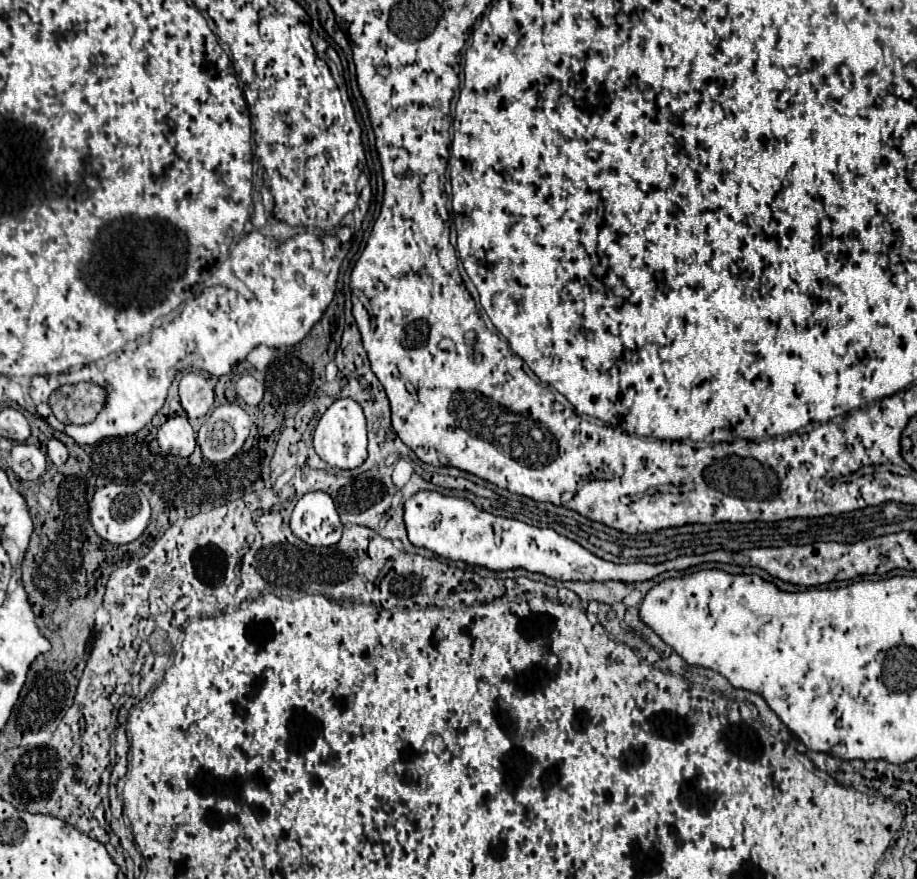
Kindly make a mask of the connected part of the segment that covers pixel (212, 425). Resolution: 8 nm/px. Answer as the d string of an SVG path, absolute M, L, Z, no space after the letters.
M226 403L216 407L198 431L202 455L212 463L232 459L242 449L250 427L252 421L240 405Z

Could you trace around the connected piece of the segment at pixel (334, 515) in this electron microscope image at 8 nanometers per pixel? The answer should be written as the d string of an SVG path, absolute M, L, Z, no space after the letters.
M306 493L294 507L290 529L308 545L332 547L342 537L342 523L328 493Z

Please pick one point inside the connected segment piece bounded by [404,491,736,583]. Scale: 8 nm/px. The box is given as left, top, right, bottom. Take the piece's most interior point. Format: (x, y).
(453, 528)

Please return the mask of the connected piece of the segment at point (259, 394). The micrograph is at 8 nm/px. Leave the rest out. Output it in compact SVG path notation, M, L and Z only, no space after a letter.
M244 375L236 383L236 393L246 401L246 405L258 405L264 397L264 385L258 383L252 375Z

